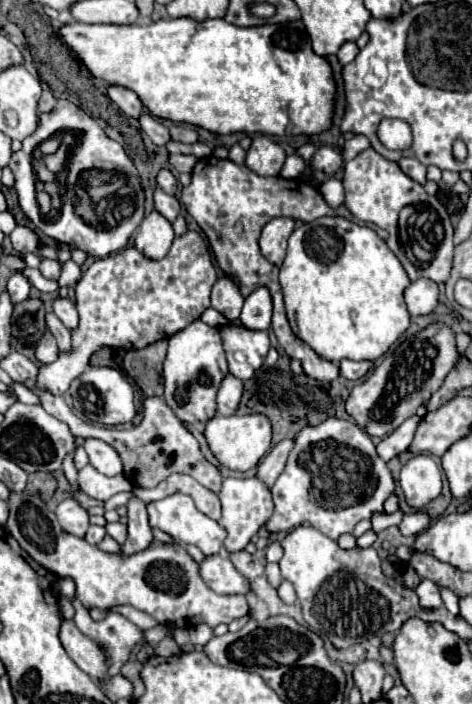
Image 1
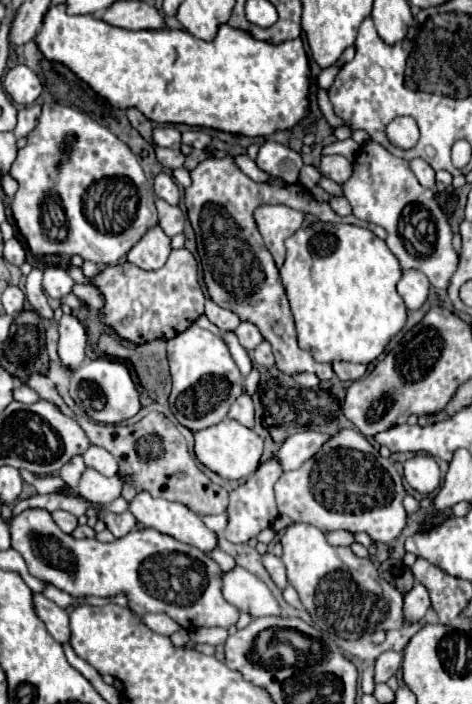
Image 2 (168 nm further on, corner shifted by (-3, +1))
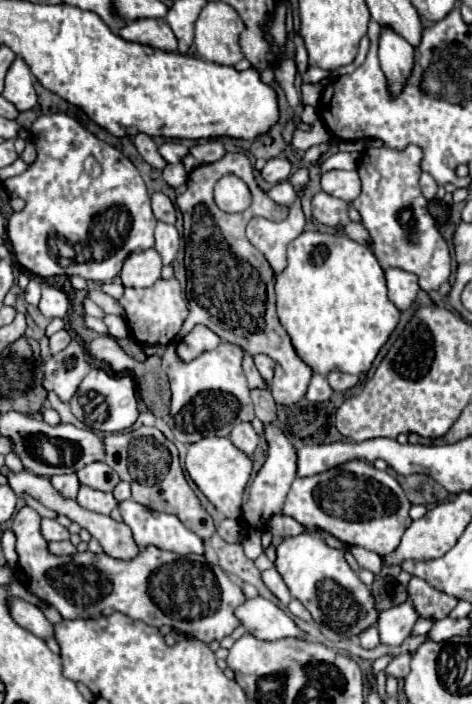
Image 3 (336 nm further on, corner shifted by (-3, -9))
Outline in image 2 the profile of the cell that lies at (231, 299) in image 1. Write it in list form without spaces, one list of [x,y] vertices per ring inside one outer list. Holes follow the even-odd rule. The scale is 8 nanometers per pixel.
[[[210,298],[206,300],[206,310],[204,310],[204,314],[208,316],[208,320],[214,324],[214,326],[218,326],[220,330],[236,330],[238,328],[238,316],[236,314],[230,314],[230,310],[222,310],[220,306],[214,306],[214,302],[210,302]]]

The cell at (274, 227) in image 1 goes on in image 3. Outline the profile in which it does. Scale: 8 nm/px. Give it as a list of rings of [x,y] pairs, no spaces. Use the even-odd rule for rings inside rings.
[[[296,198],[286,220],[272,222],[266,218],[252,218],[246,226],[246,236],[266,256],[272,270],[280,274],[286,268],[286,248],[304,232],[304,226],[306,216],[302,212],[300,198]]]

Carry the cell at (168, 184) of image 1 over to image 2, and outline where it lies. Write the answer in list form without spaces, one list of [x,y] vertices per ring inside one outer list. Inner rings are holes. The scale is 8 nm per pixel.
[[[164,172],[154,178],[154,192],[156,192],[158,198],[166,200],[172,206],[176,206],[178,200],[180,200],[180,192],[178,192],[178,186],[176,186],[174,178],[164,174]]]

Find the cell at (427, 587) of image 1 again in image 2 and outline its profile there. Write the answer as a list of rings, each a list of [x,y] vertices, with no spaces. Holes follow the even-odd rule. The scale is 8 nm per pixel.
[[[416,582],[414,588],[404,594],[402,612],[404,612],[406,624],[418,622],[418,620],[426,614],[428,608],[430,608],[430,598],[428,598],[428,594],[426,594],[426,588],[424,588],[420,582]]]

